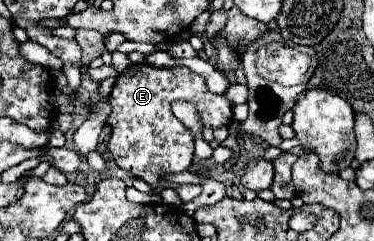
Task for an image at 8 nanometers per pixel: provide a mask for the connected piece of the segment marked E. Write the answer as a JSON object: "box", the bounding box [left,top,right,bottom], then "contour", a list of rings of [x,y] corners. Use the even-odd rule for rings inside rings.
{"box":[106,63,232,189],"contour":[[[146,63],[130,65],[118,75],[110,93],[112,113],[106,123],[112,127],[112,135],[108,149],[118,167],[138,179],[144,179],[152,189],[168,181],[168,175],[186,171],[194,159],[194,135],[174,117],[170,109],[174,101],[192,103],[202,127],[218,129],[232,123],[232,103],[224,95],[210,93],[204,79],[184,65],[164,69]]]}

